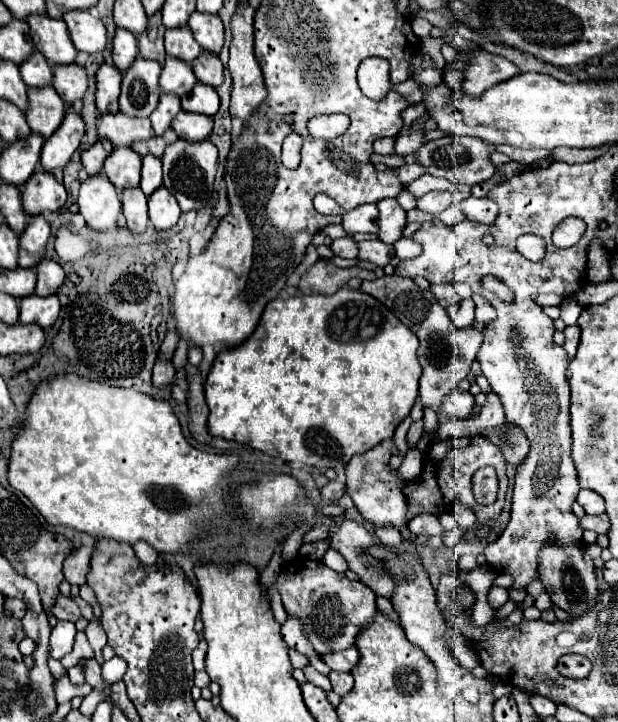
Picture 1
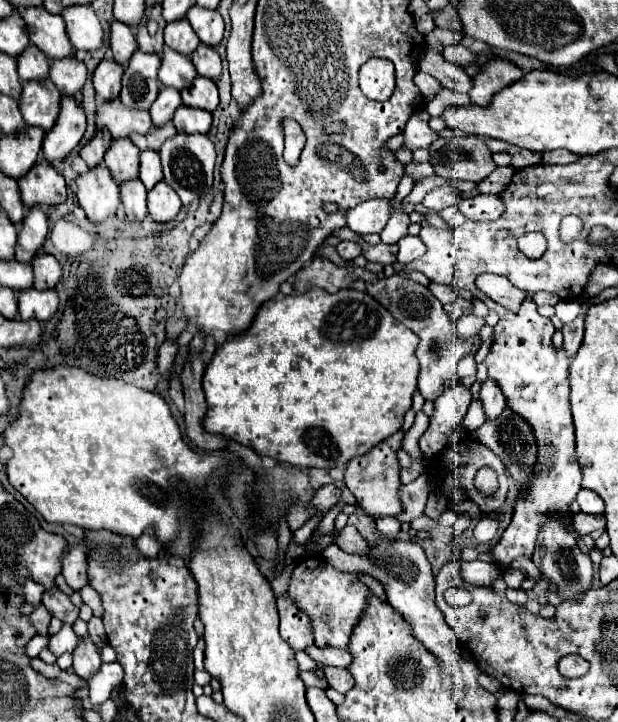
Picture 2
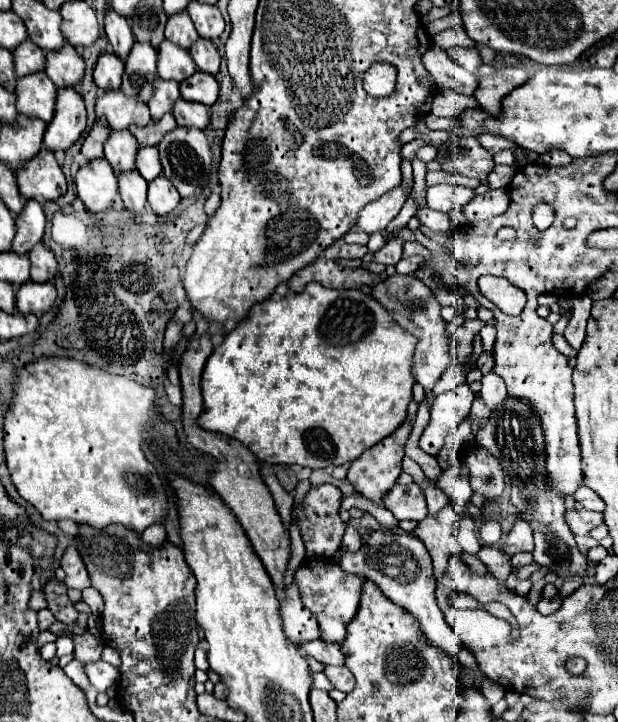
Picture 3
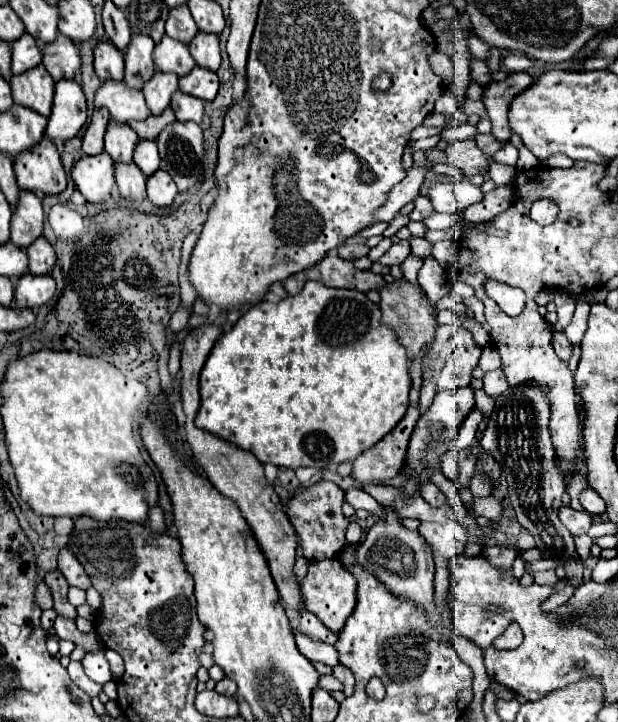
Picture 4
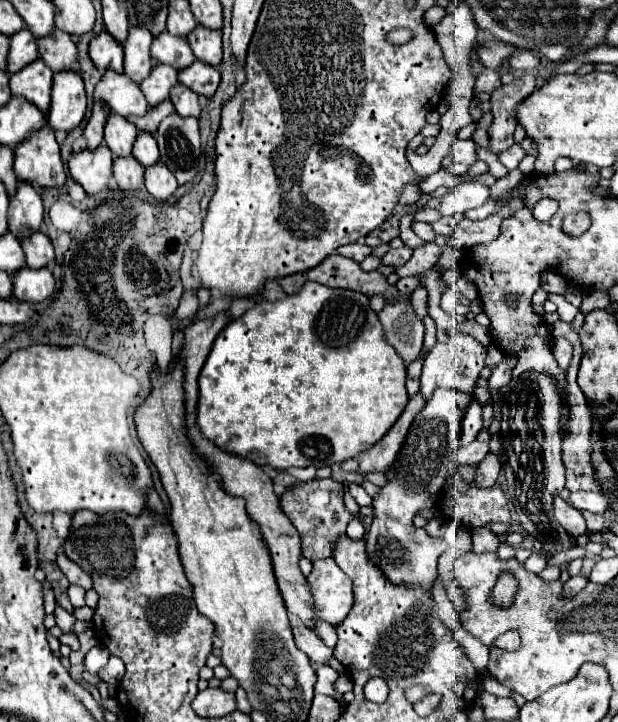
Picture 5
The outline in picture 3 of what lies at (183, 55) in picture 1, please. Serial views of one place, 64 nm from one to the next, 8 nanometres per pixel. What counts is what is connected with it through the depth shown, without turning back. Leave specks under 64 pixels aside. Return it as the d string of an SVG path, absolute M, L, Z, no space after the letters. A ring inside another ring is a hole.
M182 12L180 16L170 16L168 24L166 24L166 40L170 40L172 44L190 50L192 44L196 44L198 40L198 32L194 30L194 24L190 20L190 16L186 12Z

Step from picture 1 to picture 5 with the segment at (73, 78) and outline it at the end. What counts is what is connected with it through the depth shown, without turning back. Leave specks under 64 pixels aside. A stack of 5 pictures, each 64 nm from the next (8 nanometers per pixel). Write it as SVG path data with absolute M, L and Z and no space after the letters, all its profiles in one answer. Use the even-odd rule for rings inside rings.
M52 32L52 36L46 36L44 40L36 40L40 58L52 72L68 72L76 68L78 62L78 50L72 38L66 32Z

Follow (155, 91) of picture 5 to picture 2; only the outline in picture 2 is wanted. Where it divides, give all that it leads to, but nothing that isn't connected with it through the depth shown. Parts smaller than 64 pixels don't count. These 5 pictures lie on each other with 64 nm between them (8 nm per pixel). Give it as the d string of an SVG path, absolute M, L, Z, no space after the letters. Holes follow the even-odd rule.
M162 88L156 102L150 108L150 116L156 128L162 128L168 120L172 120L176 108L182 104L180 100L180 92L176 92L176 88Z

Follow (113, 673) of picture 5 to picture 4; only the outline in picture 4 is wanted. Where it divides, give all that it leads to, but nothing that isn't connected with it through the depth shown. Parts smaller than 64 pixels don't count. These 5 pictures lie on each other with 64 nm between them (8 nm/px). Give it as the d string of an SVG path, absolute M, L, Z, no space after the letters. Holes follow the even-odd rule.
M104 650L106 652L106 660L110 662L110 668L112 668L112 672L114 672L114 678L118 680L120 676L122 676L122 672L124 672L124 664L122 664L122 658L114 652L114 650Z

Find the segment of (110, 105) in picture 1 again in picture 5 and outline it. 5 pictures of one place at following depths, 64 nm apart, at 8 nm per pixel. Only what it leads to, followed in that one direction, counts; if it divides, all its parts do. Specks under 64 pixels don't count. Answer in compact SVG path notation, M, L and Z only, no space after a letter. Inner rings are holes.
M102 32L100 36L90 40L90 56L100 72L106 72L106 70L114 70L118 74L124 72L122 46L116 44L116 40L112 40L112 36L108 36L108 32Z

